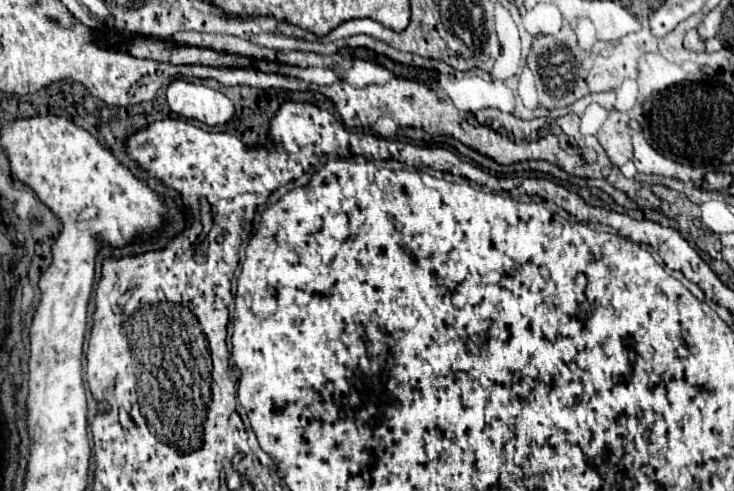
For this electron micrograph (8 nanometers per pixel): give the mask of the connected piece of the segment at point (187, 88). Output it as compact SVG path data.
M174 80L166 92L168 106L172 112L184 118L200 120L208 126L220 126L232 120L234 104L222 92L202 84L186 84Z

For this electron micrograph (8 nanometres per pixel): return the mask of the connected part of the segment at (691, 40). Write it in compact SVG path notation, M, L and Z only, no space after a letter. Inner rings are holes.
M690 30L688 36L686 36L686 48L690 50L696 50L696 52L702 52L705 50L704 42L696 30Z

